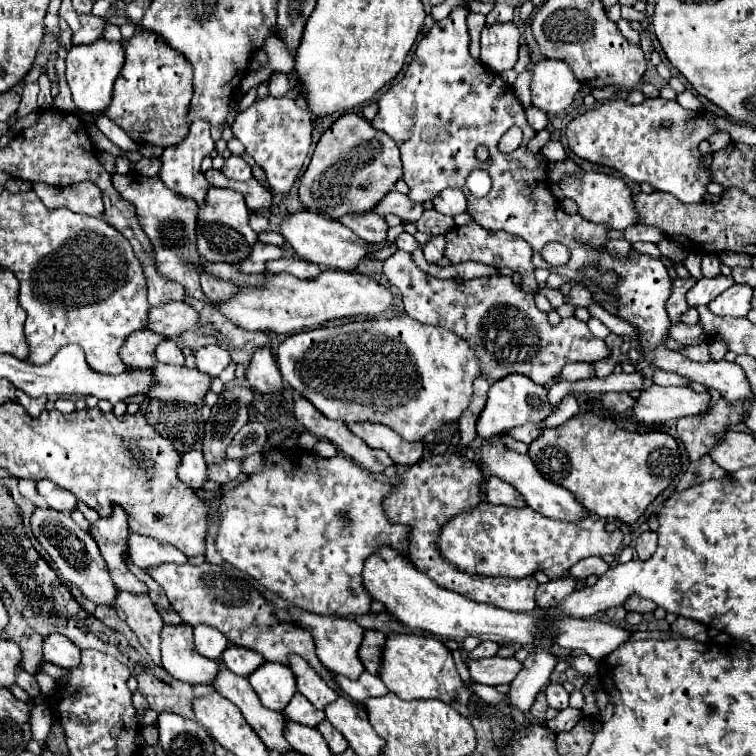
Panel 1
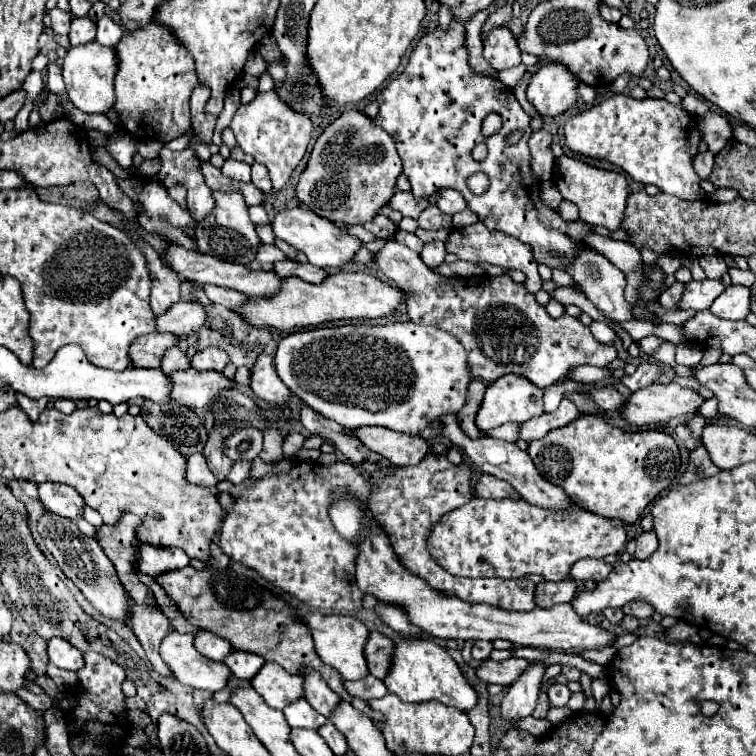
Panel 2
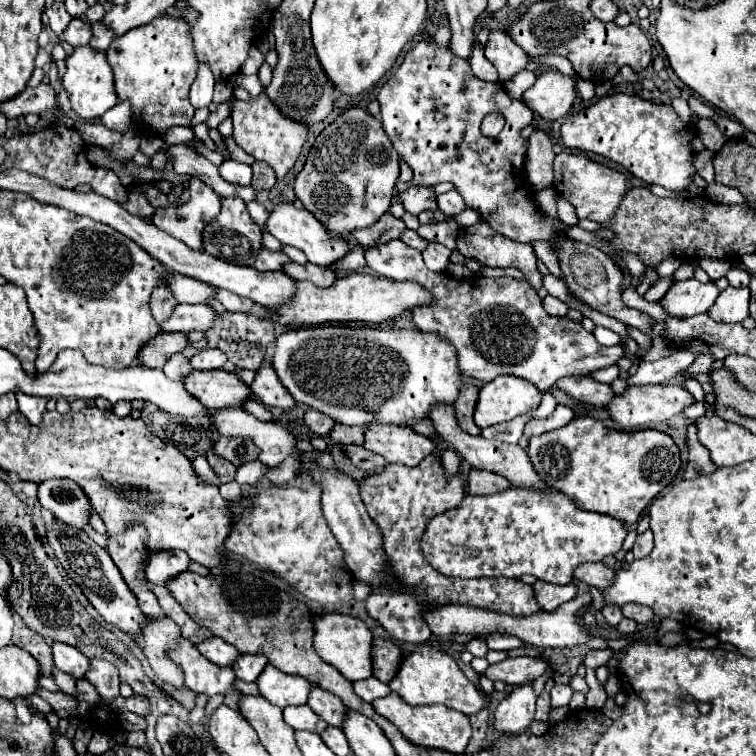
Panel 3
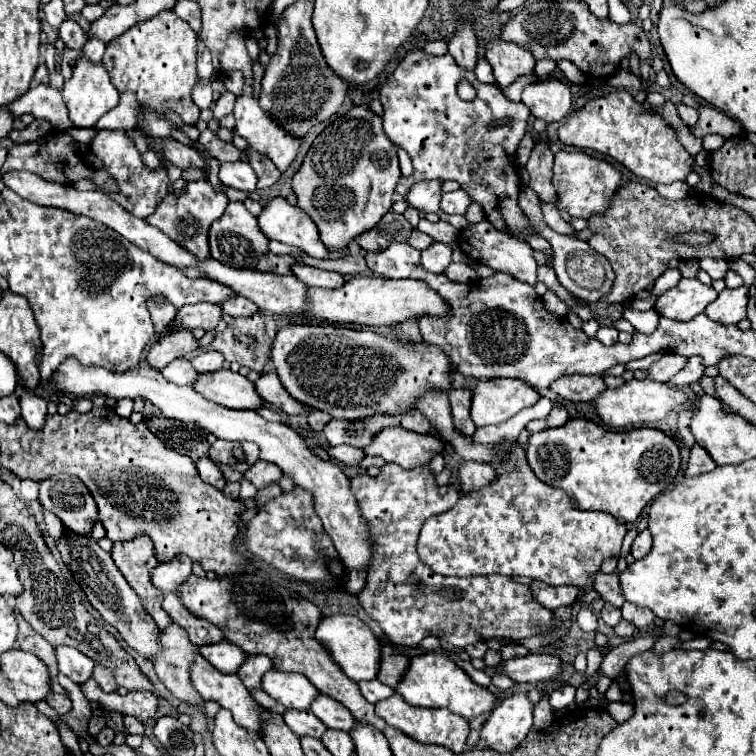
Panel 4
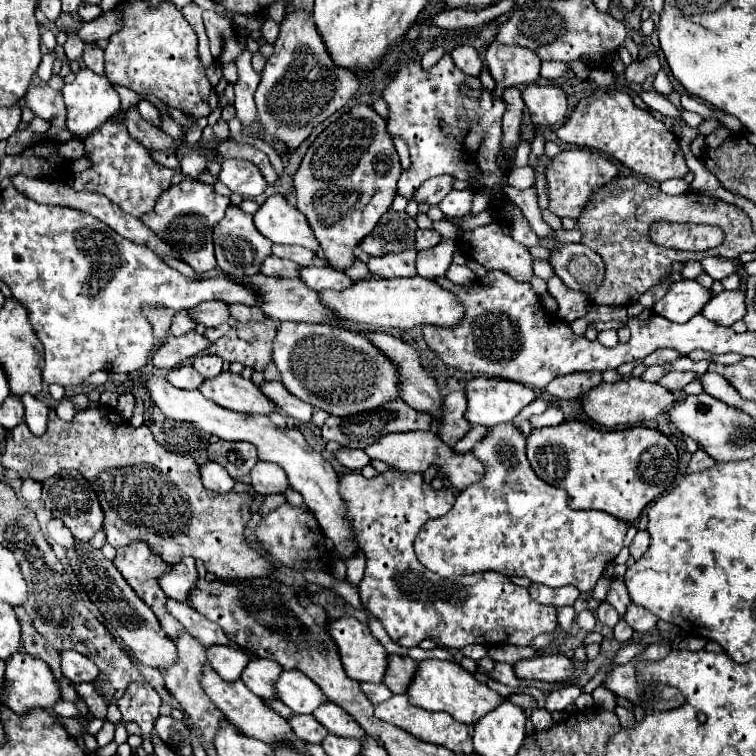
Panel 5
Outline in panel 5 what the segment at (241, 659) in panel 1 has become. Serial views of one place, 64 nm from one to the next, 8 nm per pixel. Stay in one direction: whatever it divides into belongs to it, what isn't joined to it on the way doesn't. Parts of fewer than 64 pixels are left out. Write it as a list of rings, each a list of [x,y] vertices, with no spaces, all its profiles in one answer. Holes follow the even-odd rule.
[[[256,658],[244,668],[242,680],[256,696],[260,696],[264,700],[278,700],[276,680],[280,674],[282,674],[280,664],[276,664],[274,660]]]

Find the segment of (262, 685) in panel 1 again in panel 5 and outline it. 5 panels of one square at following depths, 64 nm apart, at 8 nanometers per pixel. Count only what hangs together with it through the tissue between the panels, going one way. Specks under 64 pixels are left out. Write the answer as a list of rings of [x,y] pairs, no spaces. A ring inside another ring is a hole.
[[[284,670],[276,682],[276,690],[280,700],[296,714],[312,714],[326,702],[324,692],[320,692],[320,688],[316,688],[300,670]]]

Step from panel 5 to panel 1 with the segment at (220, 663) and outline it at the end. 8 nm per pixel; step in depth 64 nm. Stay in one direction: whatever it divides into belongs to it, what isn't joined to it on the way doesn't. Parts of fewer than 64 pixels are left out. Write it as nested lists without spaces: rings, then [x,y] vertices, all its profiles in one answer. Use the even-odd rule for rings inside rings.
[[[200,624],[200,626],[194,626],[194,646],[196,646],[196,652],[200,652],[202,656],[210,660],[220,660],[220,656],[228,648],[228,640],[216,628]]]

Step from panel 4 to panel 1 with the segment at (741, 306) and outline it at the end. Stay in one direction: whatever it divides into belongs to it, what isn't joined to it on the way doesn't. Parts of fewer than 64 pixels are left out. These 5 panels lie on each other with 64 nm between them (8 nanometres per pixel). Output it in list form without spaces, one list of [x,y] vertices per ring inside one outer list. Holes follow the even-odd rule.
[[[732,284],[724,294],[714,298],[708,308],[716,316],[746,316],[750,310],[750,298],[752,298],[752,288],[748,284]]]

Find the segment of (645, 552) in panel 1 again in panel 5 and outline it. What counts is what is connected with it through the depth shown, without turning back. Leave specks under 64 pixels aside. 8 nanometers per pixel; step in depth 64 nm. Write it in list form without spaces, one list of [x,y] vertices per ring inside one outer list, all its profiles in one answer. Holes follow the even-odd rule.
[[[638,532],[638,534],[634,536],[634,540],[632,540],[632,544],[628,546],[630,556],[632,556],[634,560],[640,560],[642,554],[646,552],[648,544],[650,544],[650,536],[648,536],[648,532]]]

